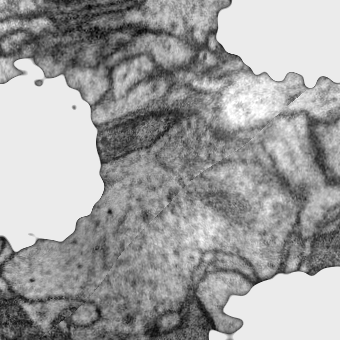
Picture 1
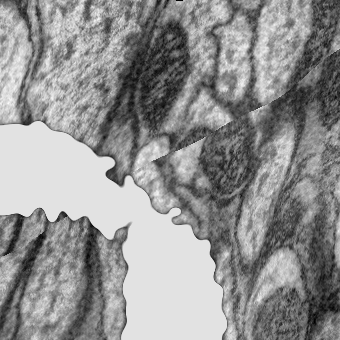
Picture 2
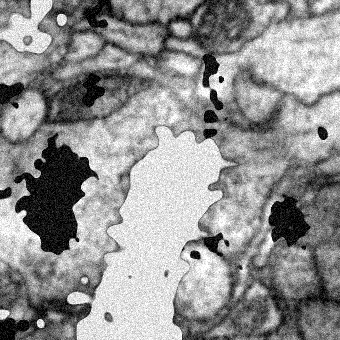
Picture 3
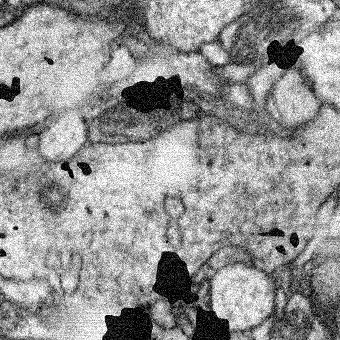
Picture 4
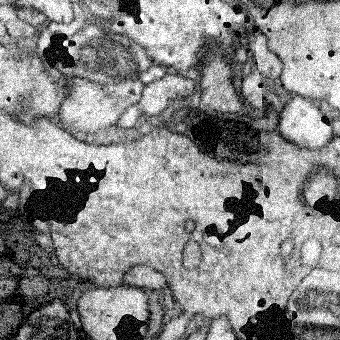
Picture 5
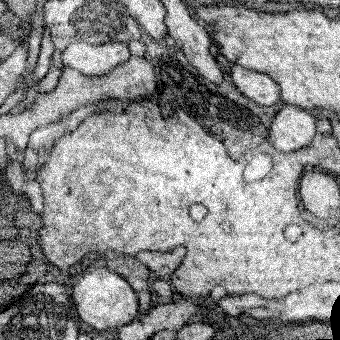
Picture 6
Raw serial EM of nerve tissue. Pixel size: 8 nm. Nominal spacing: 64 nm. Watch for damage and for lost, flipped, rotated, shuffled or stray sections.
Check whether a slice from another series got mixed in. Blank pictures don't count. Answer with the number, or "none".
2

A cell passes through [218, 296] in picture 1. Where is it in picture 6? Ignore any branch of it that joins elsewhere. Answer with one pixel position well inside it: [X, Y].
[103, 298]

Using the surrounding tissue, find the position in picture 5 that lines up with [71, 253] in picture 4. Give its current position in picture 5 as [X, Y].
[291, 248]

